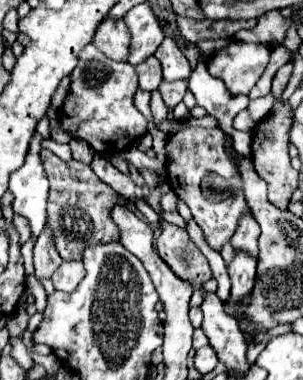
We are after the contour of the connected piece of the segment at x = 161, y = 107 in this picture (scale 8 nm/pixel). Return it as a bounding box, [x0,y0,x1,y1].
[150,90,168,122]

